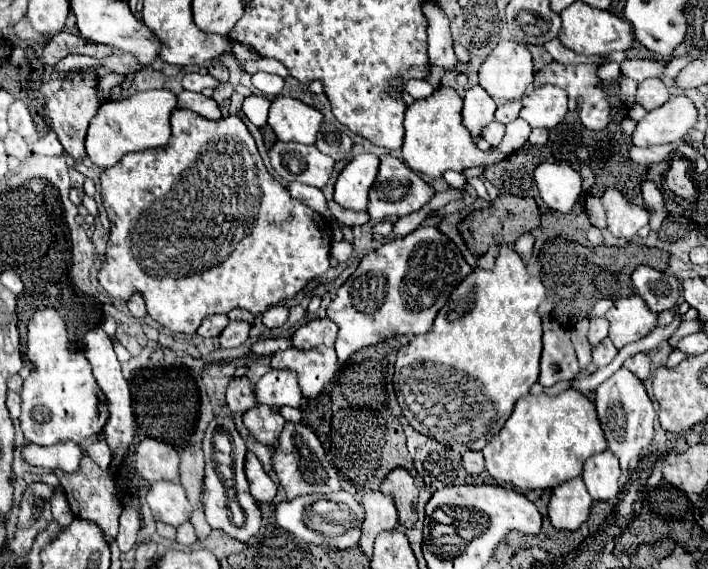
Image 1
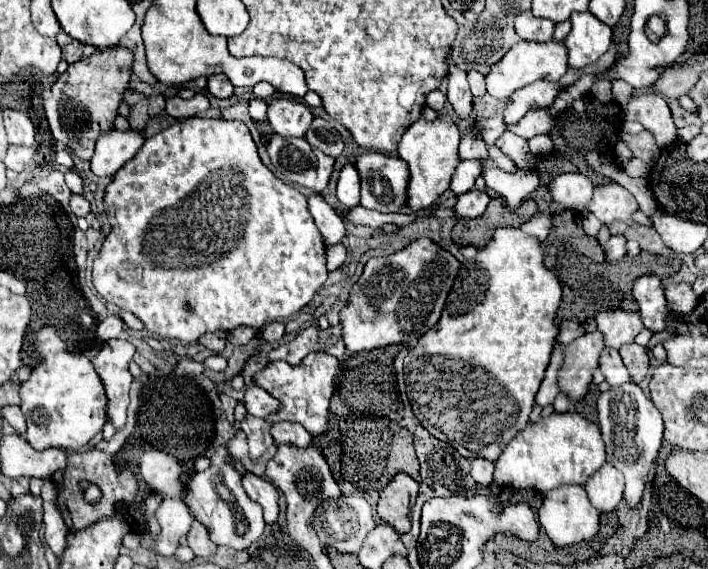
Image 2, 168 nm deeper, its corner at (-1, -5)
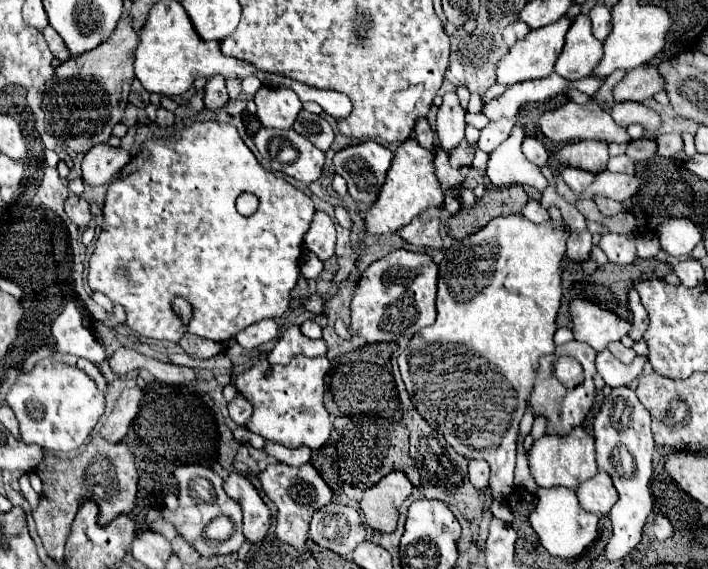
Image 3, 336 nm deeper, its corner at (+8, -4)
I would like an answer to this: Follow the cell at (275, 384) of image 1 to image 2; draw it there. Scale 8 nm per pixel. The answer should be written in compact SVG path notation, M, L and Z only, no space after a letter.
M252 384L244 394L244 406L246 406L248 414L258 416L258 418L268 418L282 408L282 402L278 398L270 396L270 392L266 392L264 388Z

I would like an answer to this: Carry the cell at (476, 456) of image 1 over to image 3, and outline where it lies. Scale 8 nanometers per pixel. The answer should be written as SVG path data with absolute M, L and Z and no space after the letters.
M483 459L469 461L469 481L475 489L485 489L489 481L489 465Z

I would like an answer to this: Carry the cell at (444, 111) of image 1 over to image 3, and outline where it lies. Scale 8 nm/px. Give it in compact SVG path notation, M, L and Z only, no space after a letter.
M407 139L395 151L395 157L391 161L391 167L387 171L387 179L381 187L377 201L363 215L365 231L367 231L367 235L373 235L373 237L393 233L393 231L405 227L413 217L417 217L425 209L439 207L441 203L443 203L443 191L441 191L437 177L435 177L433 153L423 149L415 139Z

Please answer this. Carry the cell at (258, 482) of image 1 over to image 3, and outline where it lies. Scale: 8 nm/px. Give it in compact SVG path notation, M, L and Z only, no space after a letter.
M231 473L223 481L225 493L243 509L243 535L249 543L261 543L271 525L271 513L251 481L239 473Z

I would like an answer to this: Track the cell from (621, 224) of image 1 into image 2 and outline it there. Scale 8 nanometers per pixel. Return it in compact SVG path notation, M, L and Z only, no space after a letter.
M610 182L594 190L594 198L588 210L604 224L612 224L620 220L632 226L634 224L632 216L634 212L638 212L638 202L626 188L622 188L616 182Z

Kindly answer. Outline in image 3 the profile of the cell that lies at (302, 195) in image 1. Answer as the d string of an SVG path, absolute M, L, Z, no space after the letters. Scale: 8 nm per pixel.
M317 211L309 231L305 233L305 245L313 251L321 261L327 261L335 253L335 225L327 213Z

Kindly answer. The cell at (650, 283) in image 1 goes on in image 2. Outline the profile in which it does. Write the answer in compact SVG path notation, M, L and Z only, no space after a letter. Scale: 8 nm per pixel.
M658 276L636 278L632 294L638 302L638 310L640 310L644 326L652 328L654 332L664 330L670 310L668 310L668 302L666 302L664 286L662 286L660 278Z

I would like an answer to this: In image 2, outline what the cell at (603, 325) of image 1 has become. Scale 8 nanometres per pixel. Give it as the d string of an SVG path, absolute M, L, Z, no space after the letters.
M592 332L576 338L566 346L566 360L560 372L560 390L572 400L580 400L592 380L592 370L598 366L600 352L604 348L602 332Z

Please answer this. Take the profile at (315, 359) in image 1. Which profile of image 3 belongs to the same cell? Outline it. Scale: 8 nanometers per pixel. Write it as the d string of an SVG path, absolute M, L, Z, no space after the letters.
M297 355L289 365L271 365L269 361L259 361L241 375L235 375L237 391L253 405L253 415L245 427L253 433L259 433L263 439L285 447L305 445L309 449L321 449L327 445L333 431L333 419L323 407L327 371L327 357L305 359L303 355Z

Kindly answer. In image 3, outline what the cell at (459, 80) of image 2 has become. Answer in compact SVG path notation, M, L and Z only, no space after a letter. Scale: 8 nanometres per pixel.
M445 93L443 105L437 111L437 143L445 153L451 153L465 133L465 111L457 101L457 93Z

